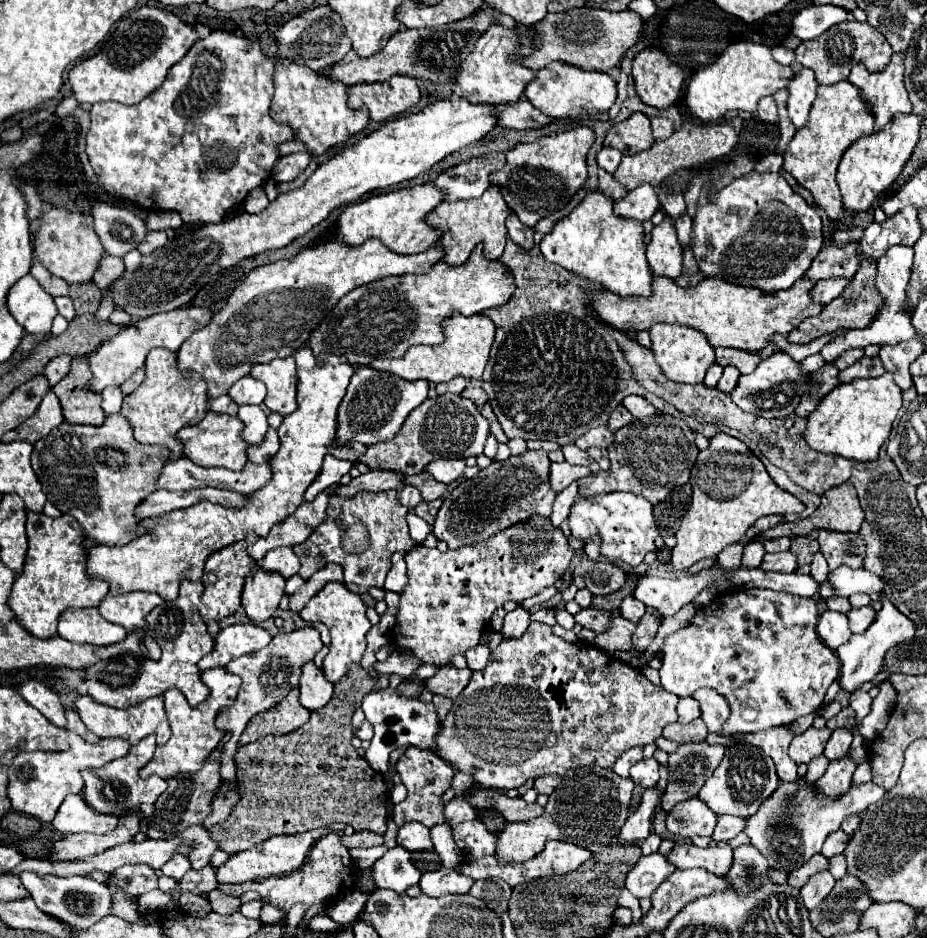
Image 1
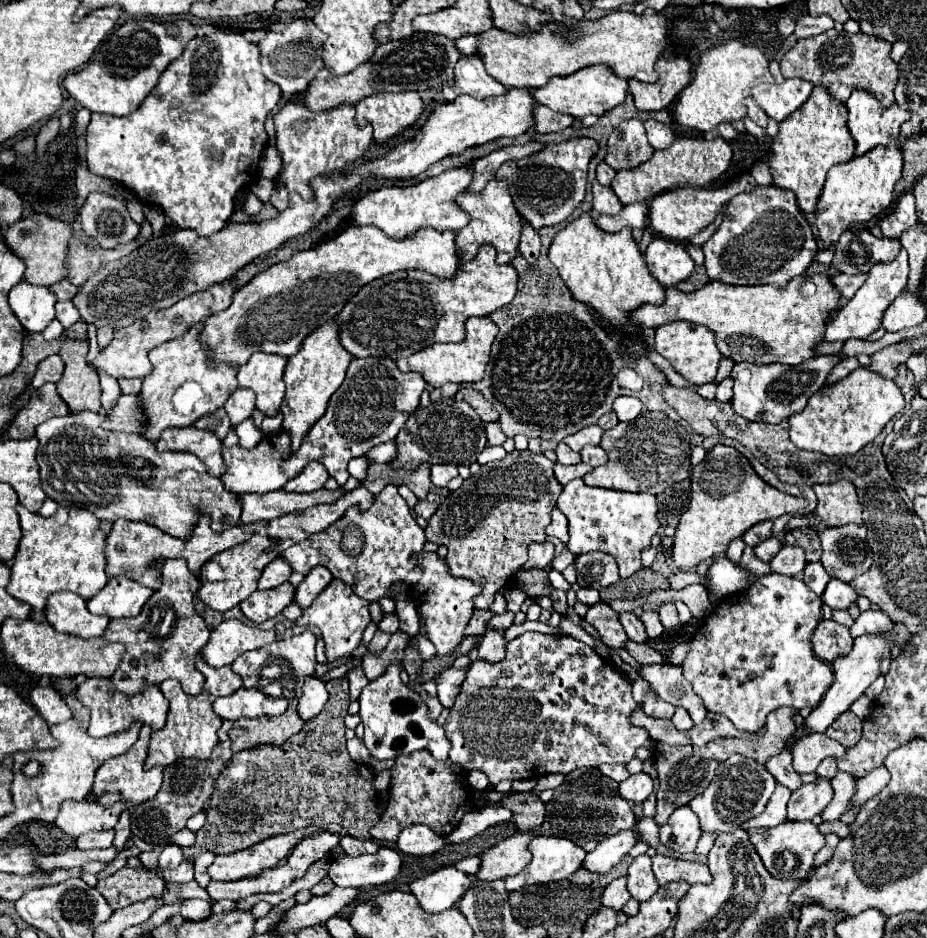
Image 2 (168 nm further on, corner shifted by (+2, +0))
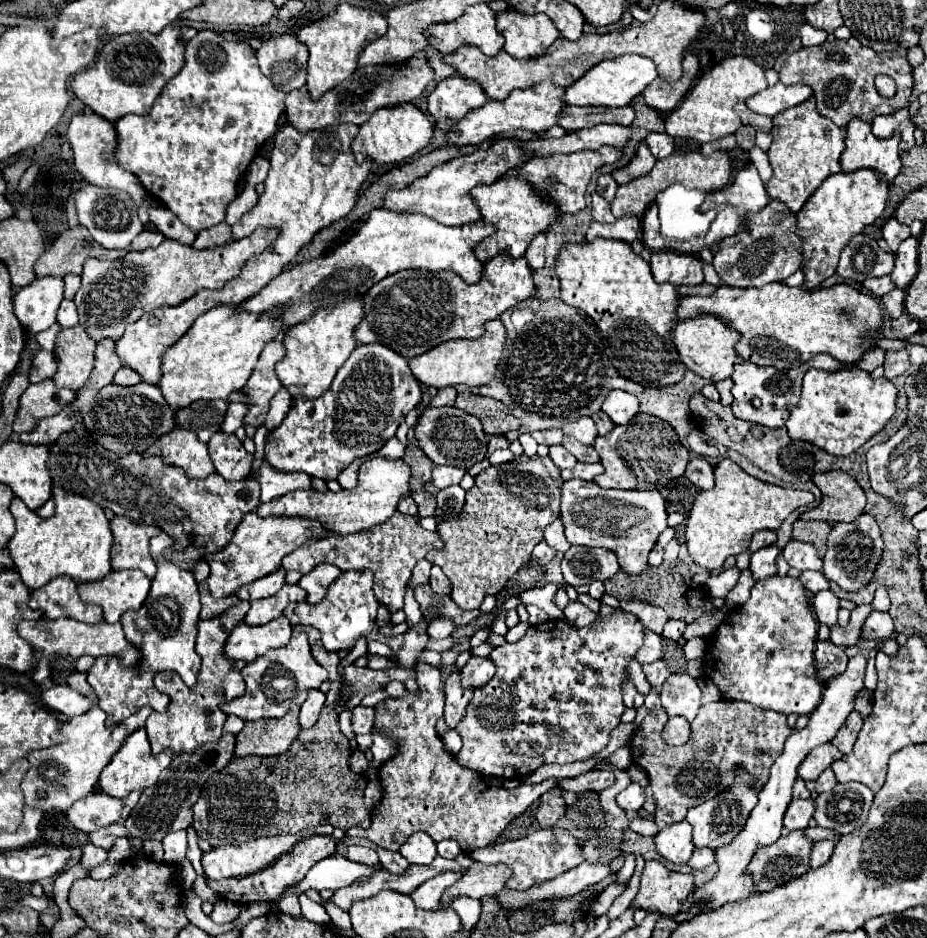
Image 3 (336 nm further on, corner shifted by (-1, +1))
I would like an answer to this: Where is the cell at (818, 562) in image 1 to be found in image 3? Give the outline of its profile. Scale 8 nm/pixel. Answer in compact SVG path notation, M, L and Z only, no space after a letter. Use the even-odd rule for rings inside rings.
M803 571L799 575L799 581L811 593L817 593L817 591L823 591L829 587L829 581L825 579L825 575L821 575L821 571Z

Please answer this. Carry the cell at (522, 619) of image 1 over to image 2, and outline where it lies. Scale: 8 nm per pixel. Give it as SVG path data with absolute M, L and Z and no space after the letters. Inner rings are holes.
M488 630L482 640L480 640L480 658L488 660L488 662L500 662L506 654L506 638L504 638L506 630Z

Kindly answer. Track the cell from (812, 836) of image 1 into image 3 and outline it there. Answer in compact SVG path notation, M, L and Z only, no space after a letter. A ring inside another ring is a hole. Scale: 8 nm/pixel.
M791 831L787 837L779 837L773 845L761 847L755 855L753 861L747 865L747 875L755 877L757 885L755 891L769 891L775 889L795 877L801 877L803 873L809 871L809 853L811 853L813 841L809 841L803 831Z

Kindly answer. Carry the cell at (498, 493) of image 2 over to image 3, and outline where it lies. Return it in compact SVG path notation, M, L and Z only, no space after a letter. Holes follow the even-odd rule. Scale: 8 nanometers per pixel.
M521 455L511 463L493 465L475 477L475 485L467 491L465 513L461 515L461 519L449 519L439 523L439 535L445 541L445 549L431 551L425 557L429 563L443 569L453 585L451 599L461 609L479 609L485 595L497 595L505 587L505 583L531 561L533 547L543 539L543 529L559 517L561 485L563 479L559 475L559 469L549 457L539 455Z

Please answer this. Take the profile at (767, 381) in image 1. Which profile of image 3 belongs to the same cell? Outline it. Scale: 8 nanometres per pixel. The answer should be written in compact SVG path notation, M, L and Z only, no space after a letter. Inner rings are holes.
M817 355L811 361L803 363L801 367L789 369L789 371L779 371L775 367L761 367L761 365L755 365L751 361L735 365L735 371L731 375L731 379L735 383L733 385L733 405L731 405L733 415L743 419L743 421L757 423L757 425L763 425L763 427L769 427L769 429L781 429L785 425L785 421L789 419L789 413L787 413L785 405L799 403L803 375L811 367L823 369L823 371L837 371L837 369L841 369L845 365L835 361L829 355ZM753 399L757 399L757 403L753 403Z

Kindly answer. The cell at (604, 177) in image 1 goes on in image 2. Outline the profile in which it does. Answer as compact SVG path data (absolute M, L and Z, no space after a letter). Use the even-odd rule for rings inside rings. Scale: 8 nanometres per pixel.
M598 180L592 184L594 192L594 210L600 214L618 214L622 210L620 200L616 200L616 194L612 188L604 188Z

